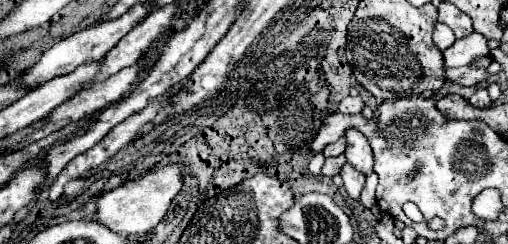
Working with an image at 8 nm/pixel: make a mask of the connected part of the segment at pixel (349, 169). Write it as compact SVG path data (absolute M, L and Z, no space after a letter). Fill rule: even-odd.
M344 165L344 169L340 171L340 177L342 177L342 181L344 181L344 189L348 191L348 195L354 199L354 201L358 201L360 199L360 193L362 193L362 189L364 189L364 181L366 181L366 177L362 175L362 173L358 173L352 165Z

